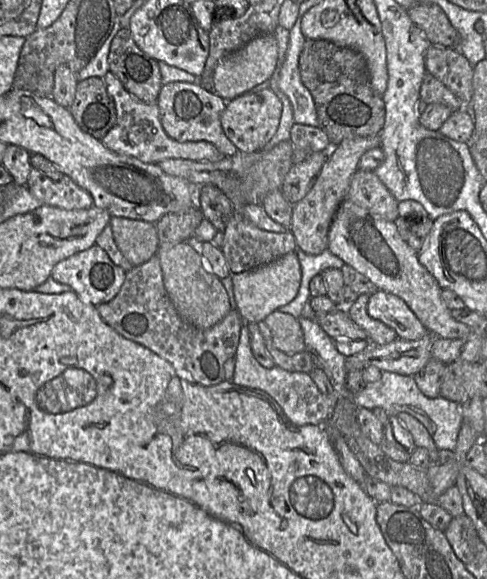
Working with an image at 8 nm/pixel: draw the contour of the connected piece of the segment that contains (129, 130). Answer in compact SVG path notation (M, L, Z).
M110 70L105 74L103 79L109 94L115 101L117 111L115 125L101 140L111 151L135 157L145 163L159 163L164 159L190 159L194 161L217 162L225 157L210 142L179 142L169 137L161 124L157 102L146 103L133 96Z

